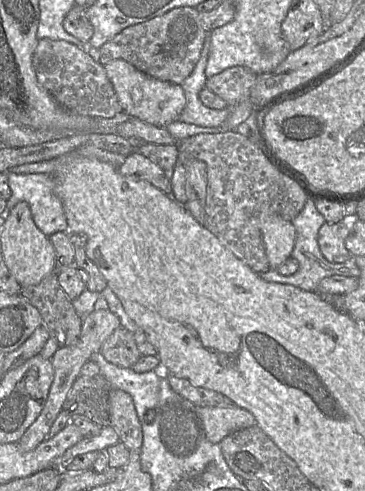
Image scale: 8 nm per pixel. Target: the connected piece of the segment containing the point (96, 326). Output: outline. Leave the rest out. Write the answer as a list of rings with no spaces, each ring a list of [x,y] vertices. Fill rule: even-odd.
[[[109,309],[96,310],[88,314],[82,320],[81,334],[75,345],[59,347],[54,353],[51,362],[54,369],[54,379],[49,389],[45,405],[34,421],[18,441],[19,448],[24,452],[34,450],[40,443],[47,439],[47,435],[59,413],[63,410],[63,404],[71,390],[74,381],[80,375],[82,366],[90,360],[91,356],[100,352],[104,341],[113,331],[121,326],[120,319]]]

